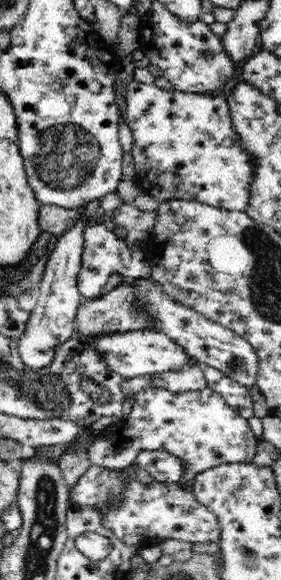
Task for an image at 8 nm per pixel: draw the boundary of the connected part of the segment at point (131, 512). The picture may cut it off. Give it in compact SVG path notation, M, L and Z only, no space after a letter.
M90 466L86 474L78 479L78 484L69 490L69 501L71 505L80 506L100 506L112 501L116 506L112 506L110 512L104 512L104 522L102 527L110 529L116 537L124 542L146 546L148 544L163 544L166 540L175 539L191 544L216 543L221 536L220 526L217 516L198 502L193 492L186 492L185 488L180 487L180 482L152 482L152 484L141 484L139 480L131 480L130 483L122 483L118 479L116 470L109 471L108 468Z

